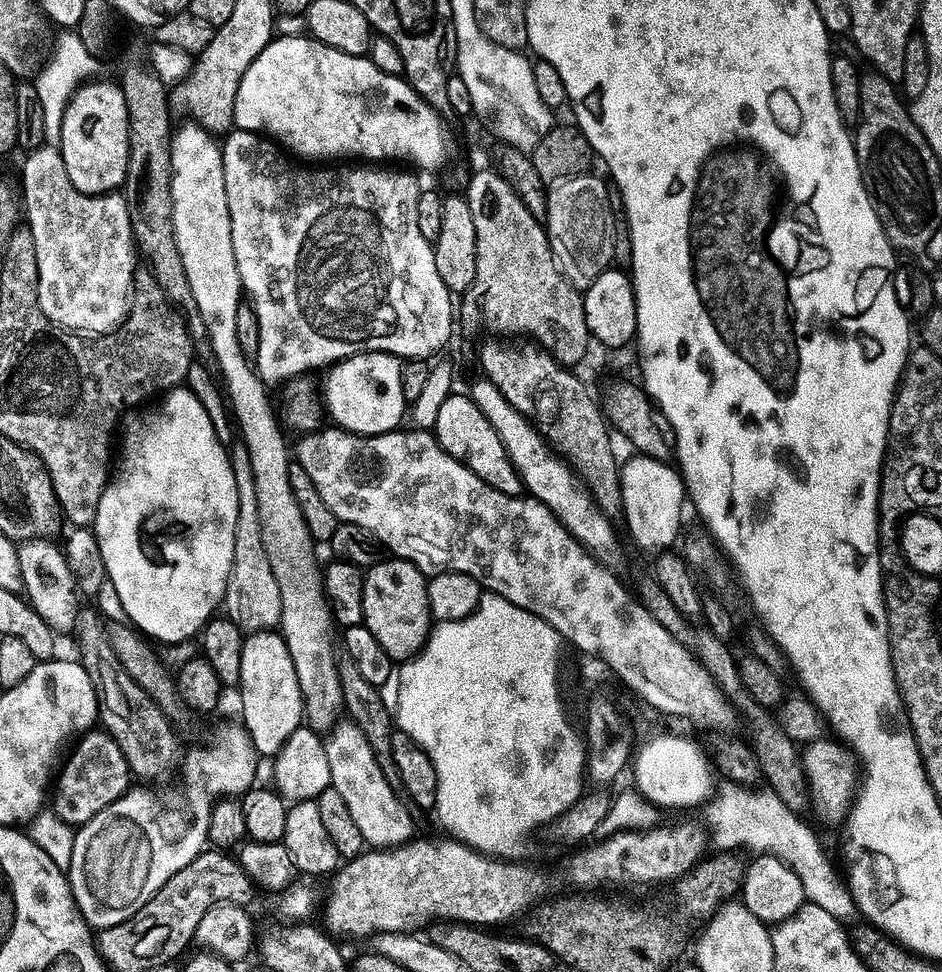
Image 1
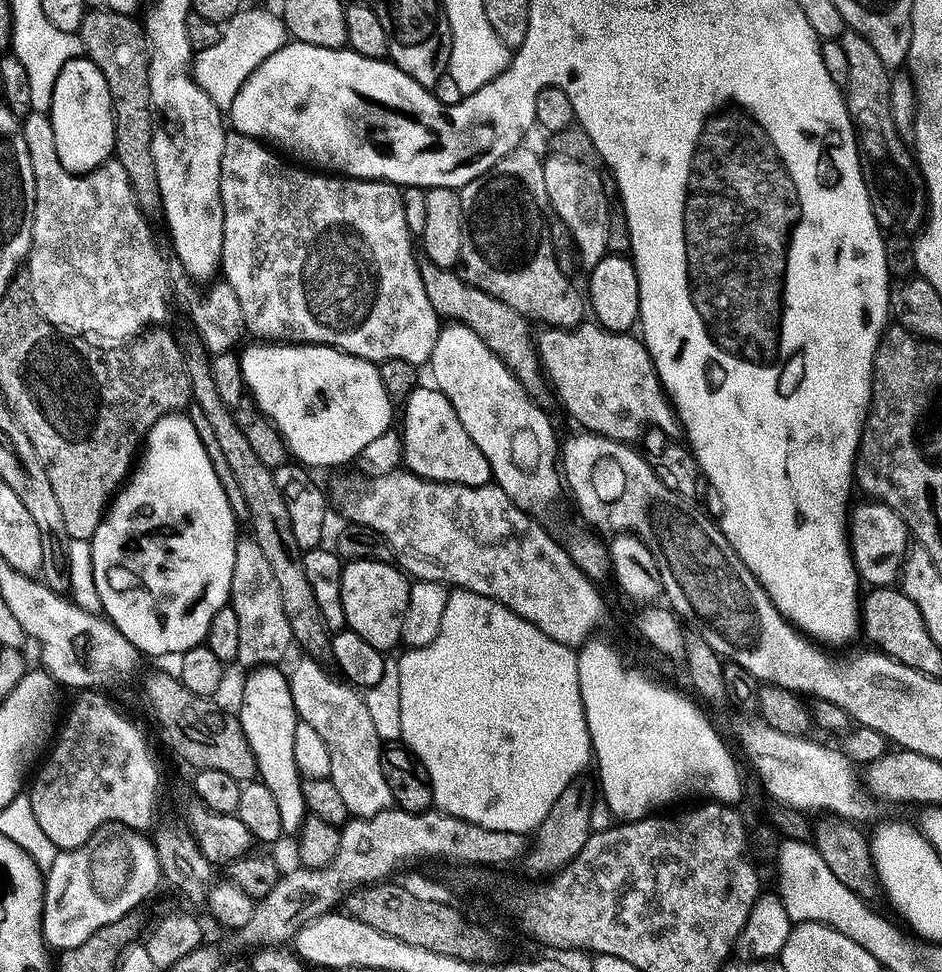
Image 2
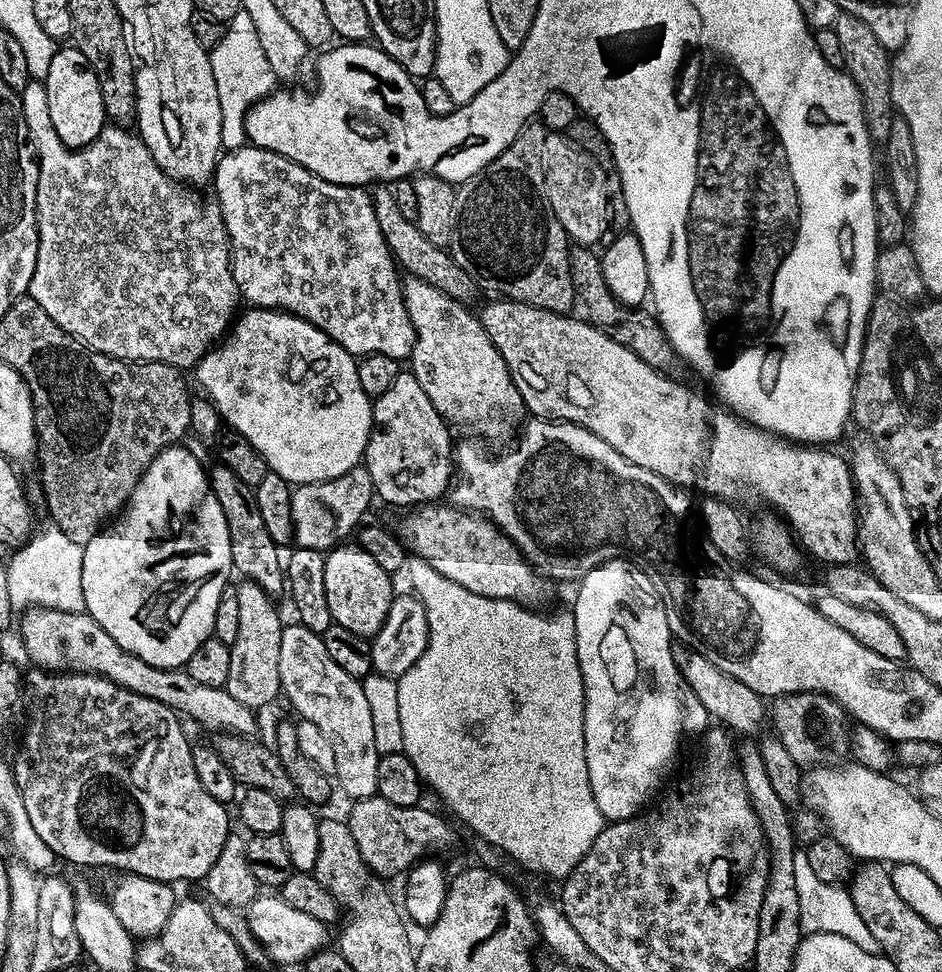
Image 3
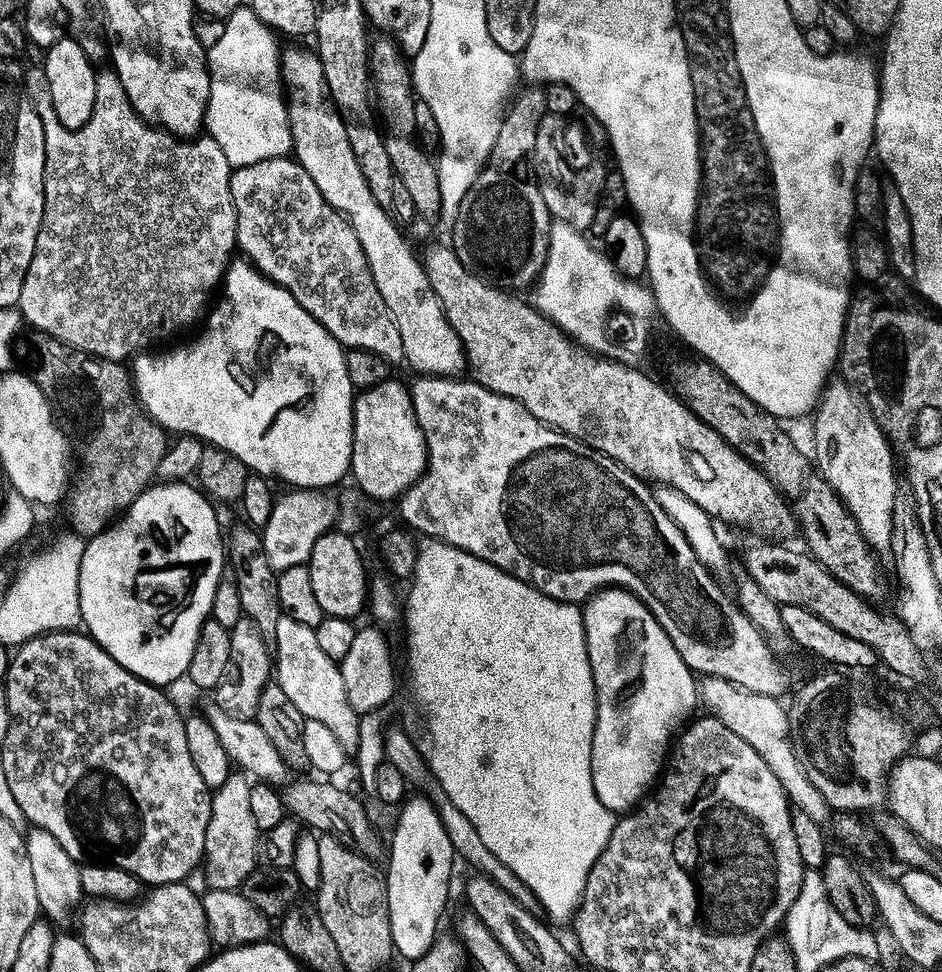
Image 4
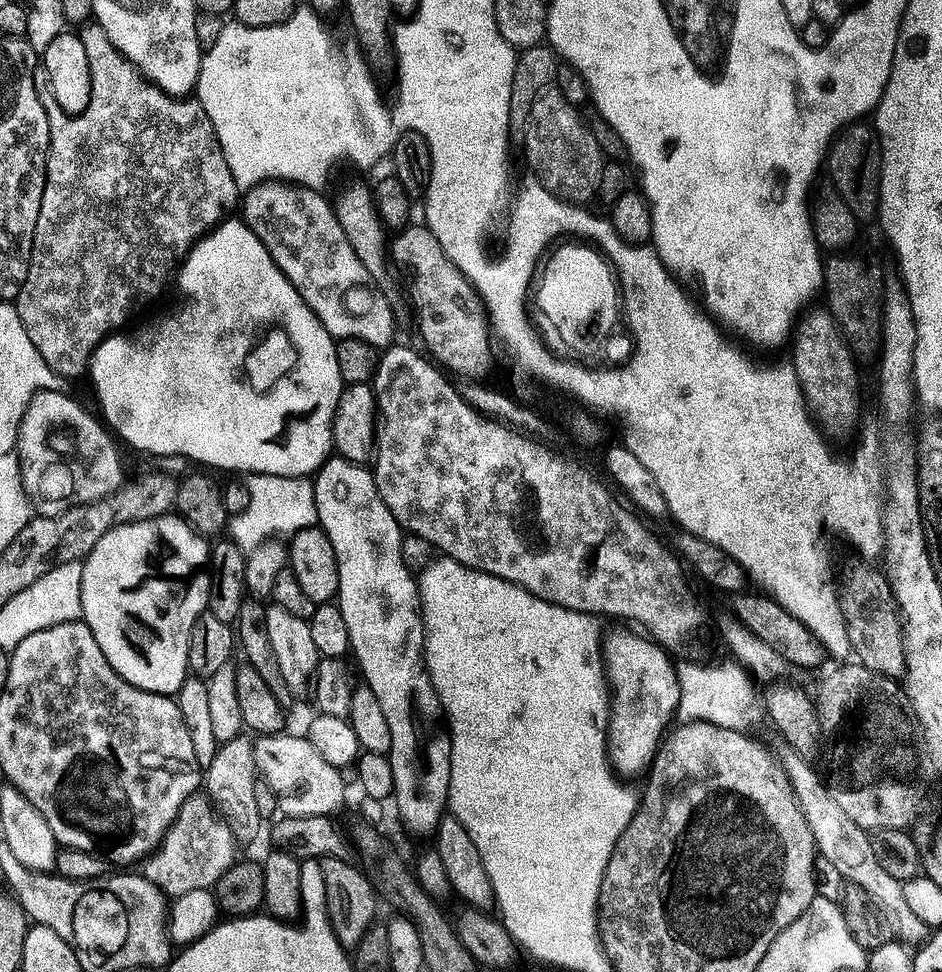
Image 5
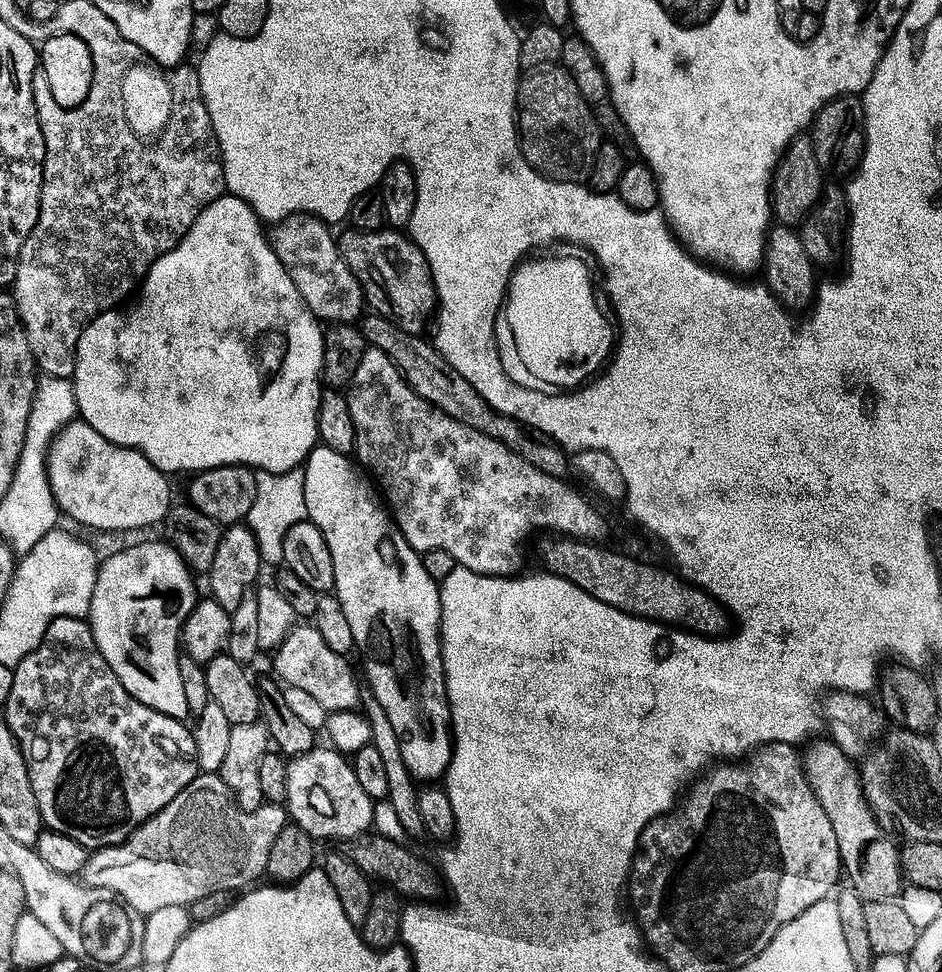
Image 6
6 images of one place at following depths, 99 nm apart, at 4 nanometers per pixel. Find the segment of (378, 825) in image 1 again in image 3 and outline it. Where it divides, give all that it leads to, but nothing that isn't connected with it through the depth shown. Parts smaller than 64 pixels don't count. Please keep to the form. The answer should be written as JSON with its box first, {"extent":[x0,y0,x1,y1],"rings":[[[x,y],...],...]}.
{"extent":[279,624,382,802],"rings":[[[299,624],[287,625],[284,629],[279,666],[283,697],[288,698],[301,719],[313,722],[314,726],[318,726],[326,734],[326,738],[330,740],[331,746],[334,747],[336,768],[334,776],[337,787],[339,789],[341,787],[343,792],[354,802],[377,797],[380,789],[378,770],[382,755],[377,750],[372,711],[366,699],[363,683],[359,679],[349,676],[336,662],[331,660],[323,637],[306,630],[304,626]]]}

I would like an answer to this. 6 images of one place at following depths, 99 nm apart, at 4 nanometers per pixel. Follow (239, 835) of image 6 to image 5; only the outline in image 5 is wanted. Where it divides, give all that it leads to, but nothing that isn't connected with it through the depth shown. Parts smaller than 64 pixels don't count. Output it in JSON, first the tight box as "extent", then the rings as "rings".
{"extent":[142,794,238,898],"rings":[[[197,794],[184,803],[163,844],[143,861],[142,875],[168,898],[194,894],[194,890],[212,890],[238,863],[236,848],[236,836],[216,811],[215,804],[207,795]]]}

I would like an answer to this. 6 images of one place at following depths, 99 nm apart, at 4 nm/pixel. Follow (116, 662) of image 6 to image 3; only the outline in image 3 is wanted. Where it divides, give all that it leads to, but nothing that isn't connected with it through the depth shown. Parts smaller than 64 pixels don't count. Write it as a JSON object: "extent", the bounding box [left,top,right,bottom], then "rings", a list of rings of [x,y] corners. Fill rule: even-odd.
{"extent":[82,447,232,669],"rings":[[[187,447],[164,449],[141,478],[123,515],[84,548],[82,590],[87,615],[92,616],[94,622],[98,622],[98,626],[102,626],[102,630],[122,646],[122,650],[155,668],[183,669],[190,662],[194,650],[213,639],[218,603],[216,580],[224,576],[220,564],[228,566],[232,563],[226,515],[212,493],[209,473],[203,467],[205,465],[188,452]],[[188,564],[200,565],[188,576]],[[204,564],[216,565],[211,572]],[[188,616],[196,616],[200,628],[188,632]]]}

